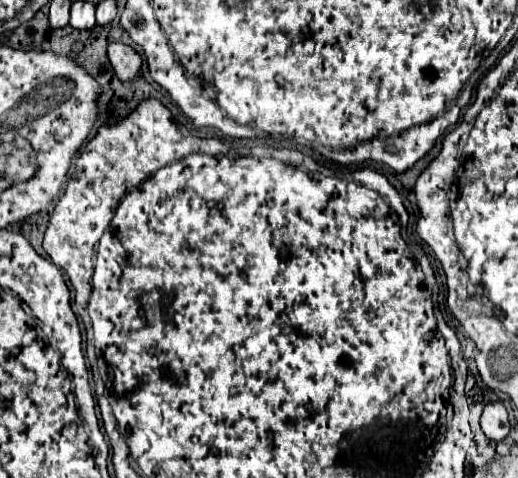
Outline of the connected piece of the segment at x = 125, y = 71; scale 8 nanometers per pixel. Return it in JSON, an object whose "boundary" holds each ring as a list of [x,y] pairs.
{"boundary":[[[110,42],[108,44],[108,58],[116,70],[116,76],[120,80],[134,80],[140,72],[142,66],[142,58],[140,54],[122,42]]]}

